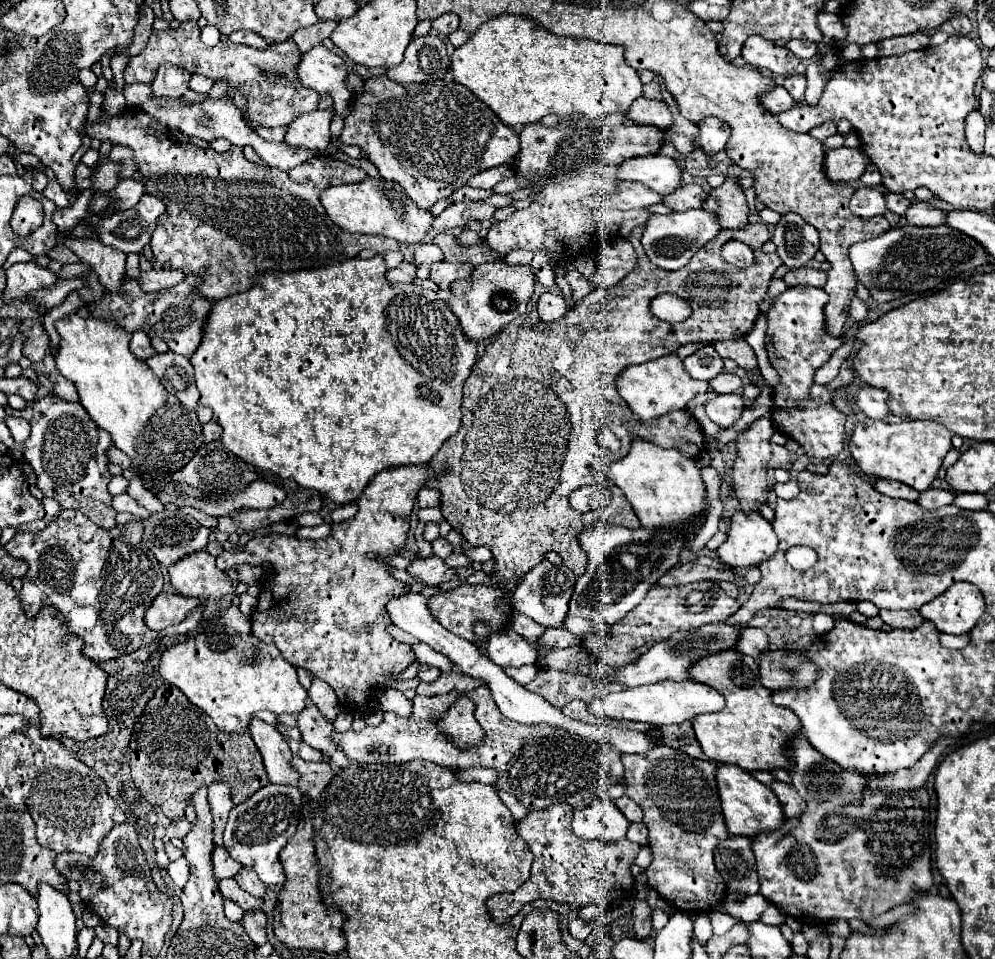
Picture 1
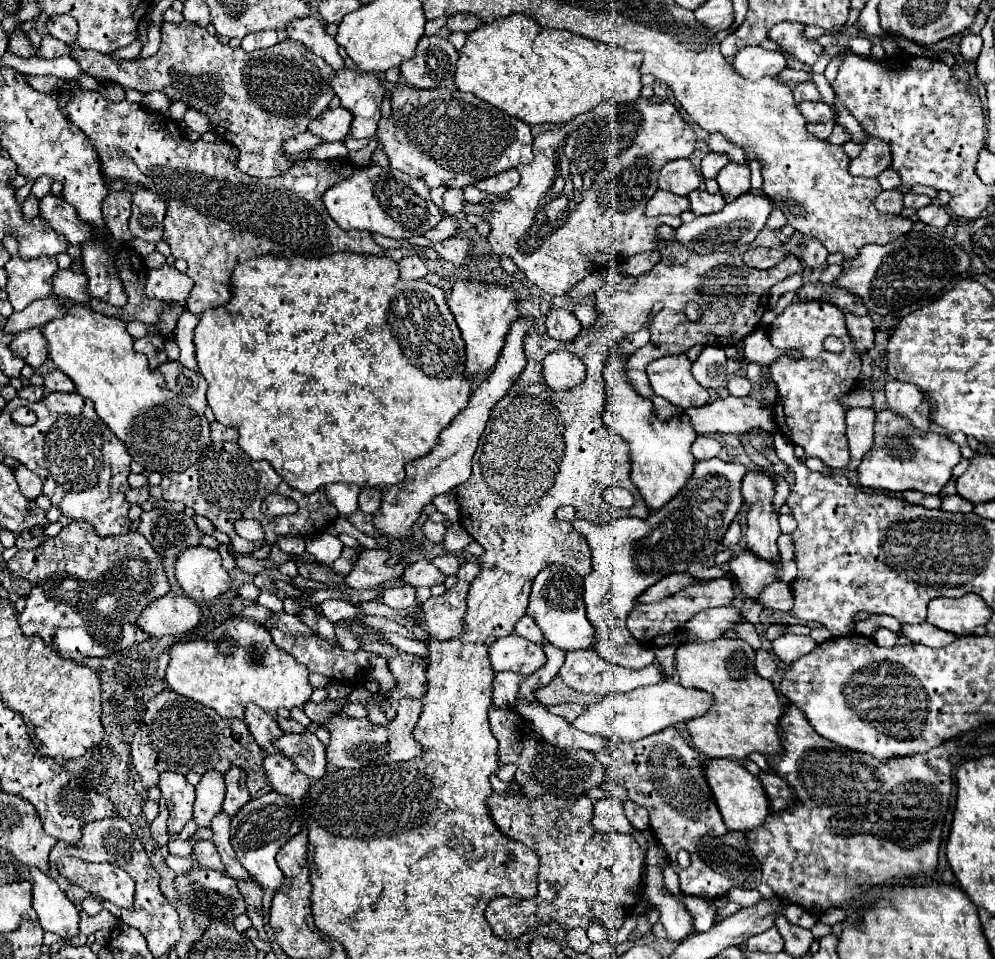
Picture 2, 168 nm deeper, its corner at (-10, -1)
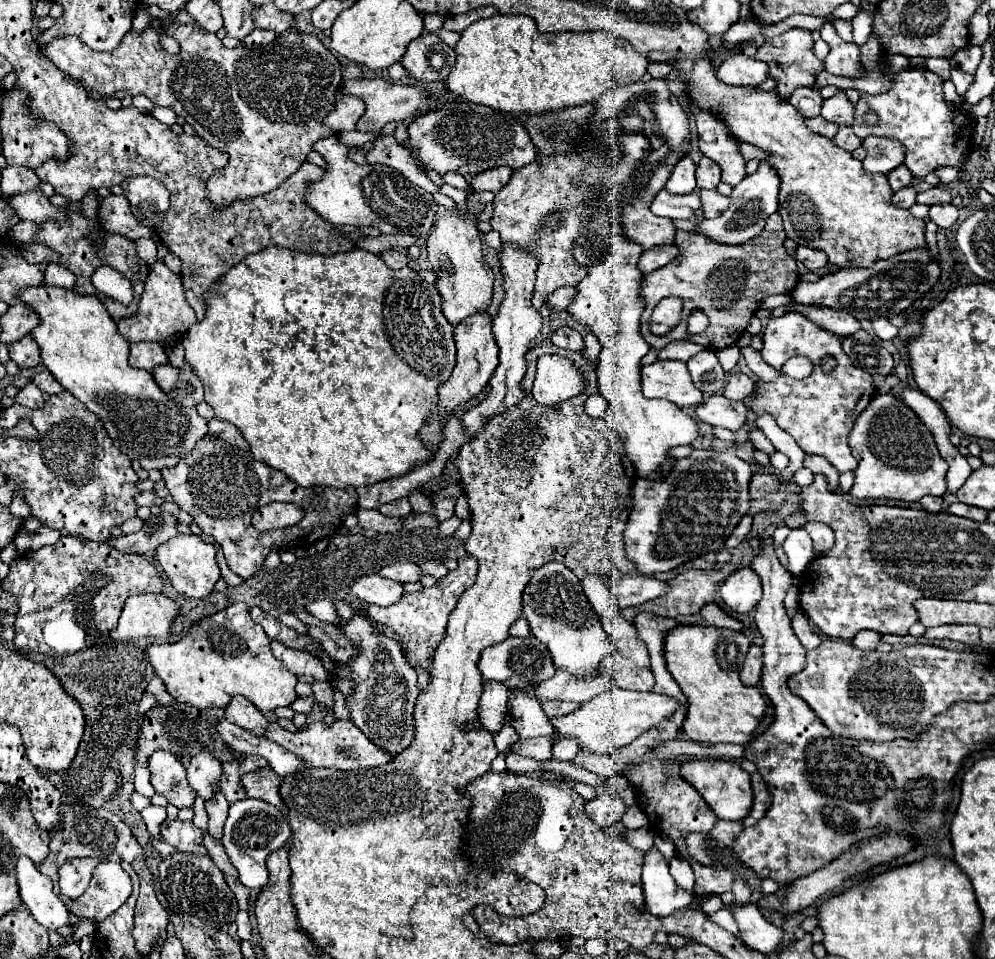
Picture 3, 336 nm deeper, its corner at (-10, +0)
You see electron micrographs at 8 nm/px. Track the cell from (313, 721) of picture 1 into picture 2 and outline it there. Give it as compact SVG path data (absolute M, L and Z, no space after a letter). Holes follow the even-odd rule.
M334 700L334 702L322 702L322 704L314 704L314 702L306 702L304 704L304 712L306 712L306 716L312 720L312 722L316 722L316 724L324 724L324 720L328 720L328 716L332 716L332 714L336 714L338 712L338 700Z

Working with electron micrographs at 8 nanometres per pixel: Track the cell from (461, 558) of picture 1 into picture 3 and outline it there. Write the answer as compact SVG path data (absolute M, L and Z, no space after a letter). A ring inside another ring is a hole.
M424 561L420 563L424 575L432 575L436 579L442 579L444 575L448 575L448 567L442 561Z

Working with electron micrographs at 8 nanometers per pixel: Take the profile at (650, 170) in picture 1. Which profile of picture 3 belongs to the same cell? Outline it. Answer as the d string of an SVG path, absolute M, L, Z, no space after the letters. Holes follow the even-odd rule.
M684 157L676 163L672 169L672 175L666 183L666 191L674 195L686 195L696 189L696 165L692 163L690 157Z

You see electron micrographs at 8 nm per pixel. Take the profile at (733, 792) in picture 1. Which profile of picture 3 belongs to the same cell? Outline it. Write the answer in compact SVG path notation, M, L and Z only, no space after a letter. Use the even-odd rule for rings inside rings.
M700 759L700 761L684 761L680 775L698 789L704 801L712 807L718 819L726 821L742 821L752 809L752 783L750 775L734 761L726 759Z

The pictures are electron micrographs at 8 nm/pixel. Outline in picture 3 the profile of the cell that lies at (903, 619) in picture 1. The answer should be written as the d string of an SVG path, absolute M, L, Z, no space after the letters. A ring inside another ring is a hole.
M940 625L926 629L924 639L952 639L952 641L962 641L966 645L978 645L978 627L976 625Z

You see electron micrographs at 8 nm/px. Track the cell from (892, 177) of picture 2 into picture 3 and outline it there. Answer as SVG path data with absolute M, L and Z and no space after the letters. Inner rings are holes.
M900 165L900 167L896 167L894 171L888 173L888 181L890 181L892 191L900 191L902 187L908 187L908 185L910 185L910 181L912 181L912 173L908 171L906 165Z

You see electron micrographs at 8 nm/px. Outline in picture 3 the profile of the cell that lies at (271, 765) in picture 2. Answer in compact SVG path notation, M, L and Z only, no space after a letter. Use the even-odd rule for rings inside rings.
M262 767L260 771L242 775L242 785L246 787L248 797L268 801L284 811L284 803L280 803L280 777L270 769L272 767Z

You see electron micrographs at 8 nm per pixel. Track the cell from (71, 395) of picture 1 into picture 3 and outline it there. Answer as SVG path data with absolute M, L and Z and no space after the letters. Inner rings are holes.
M42 371L42 373L38 373L32 381L34 381L34 383L40 387L40 391L46 393L46 395L56 395L56 393L64 391L64 387L62 387L56 379L52 379L50 371Z

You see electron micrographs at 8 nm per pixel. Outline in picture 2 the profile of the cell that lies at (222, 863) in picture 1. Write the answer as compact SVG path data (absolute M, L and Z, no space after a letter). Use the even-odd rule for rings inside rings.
M196 840L192 846L192 858L204 866L204 868L212 868L212 870L224 870L224 866L220 864L220 856L216 856L216 846L210 840Z

